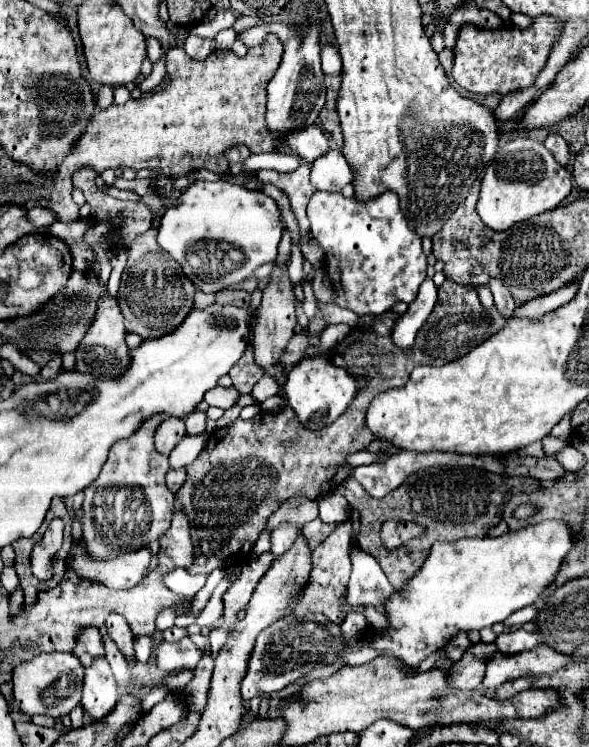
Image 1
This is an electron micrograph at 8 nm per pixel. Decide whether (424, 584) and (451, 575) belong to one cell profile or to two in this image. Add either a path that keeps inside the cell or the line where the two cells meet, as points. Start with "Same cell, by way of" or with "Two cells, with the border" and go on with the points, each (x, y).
Same cell, by way of (438, 586)

